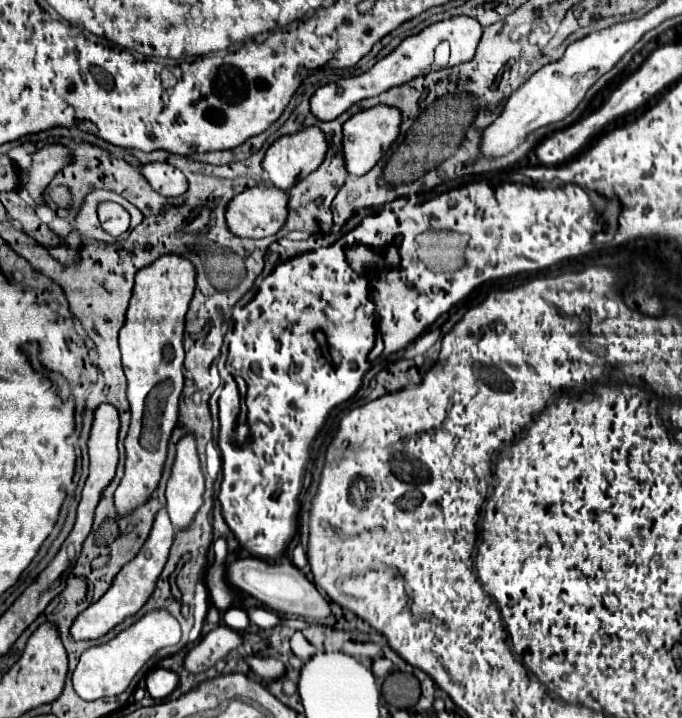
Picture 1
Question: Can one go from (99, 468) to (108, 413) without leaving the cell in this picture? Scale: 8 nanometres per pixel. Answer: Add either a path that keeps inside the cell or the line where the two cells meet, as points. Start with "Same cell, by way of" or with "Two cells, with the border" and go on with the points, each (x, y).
Same cell, by way of (102, 441)

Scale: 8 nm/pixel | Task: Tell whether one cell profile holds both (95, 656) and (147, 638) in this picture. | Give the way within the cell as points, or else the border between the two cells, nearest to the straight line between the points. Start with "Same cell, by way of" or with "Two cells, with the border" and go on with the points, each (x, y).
Same cell, by way of (124, 649)

